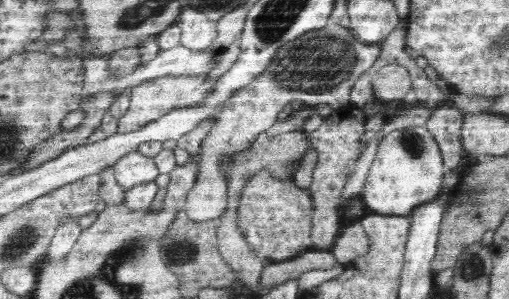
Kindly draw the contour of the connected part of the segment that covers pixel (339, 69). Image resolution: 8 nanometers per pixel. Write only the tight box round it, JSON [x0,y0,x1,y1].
[185,24,382,222]

